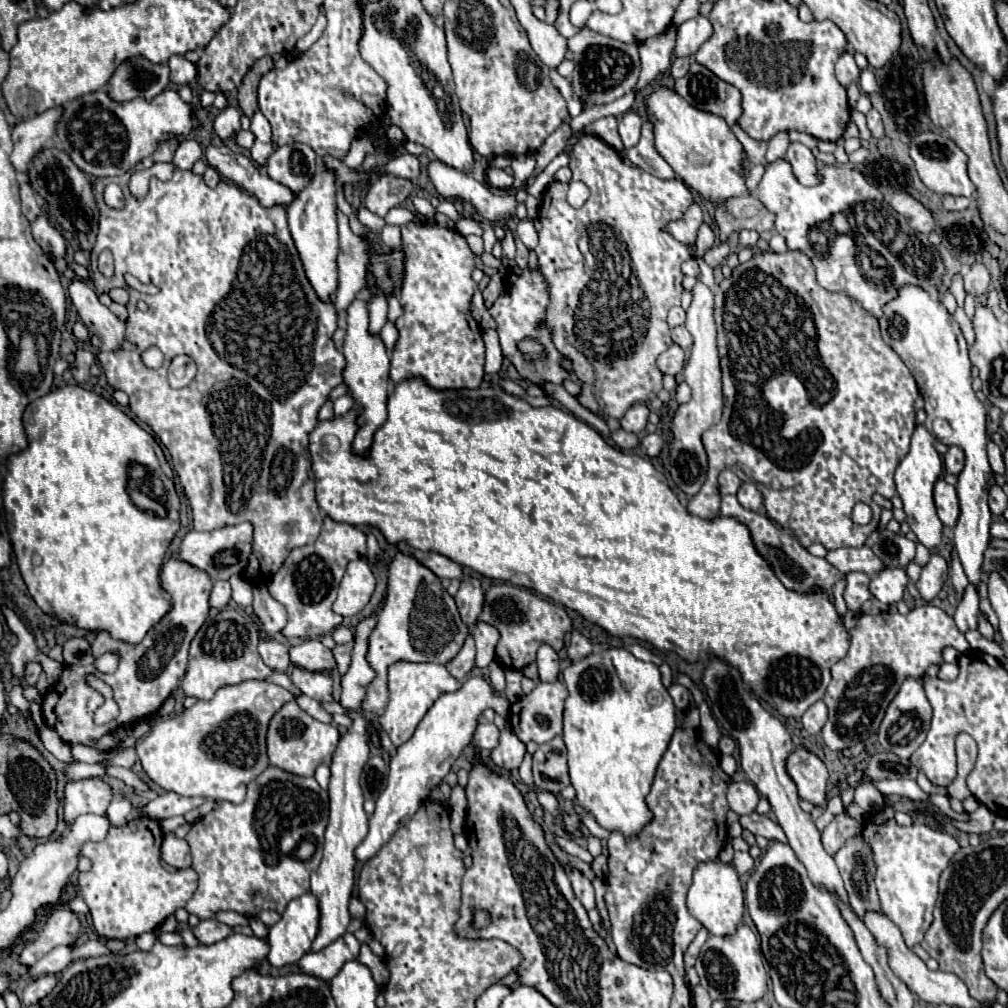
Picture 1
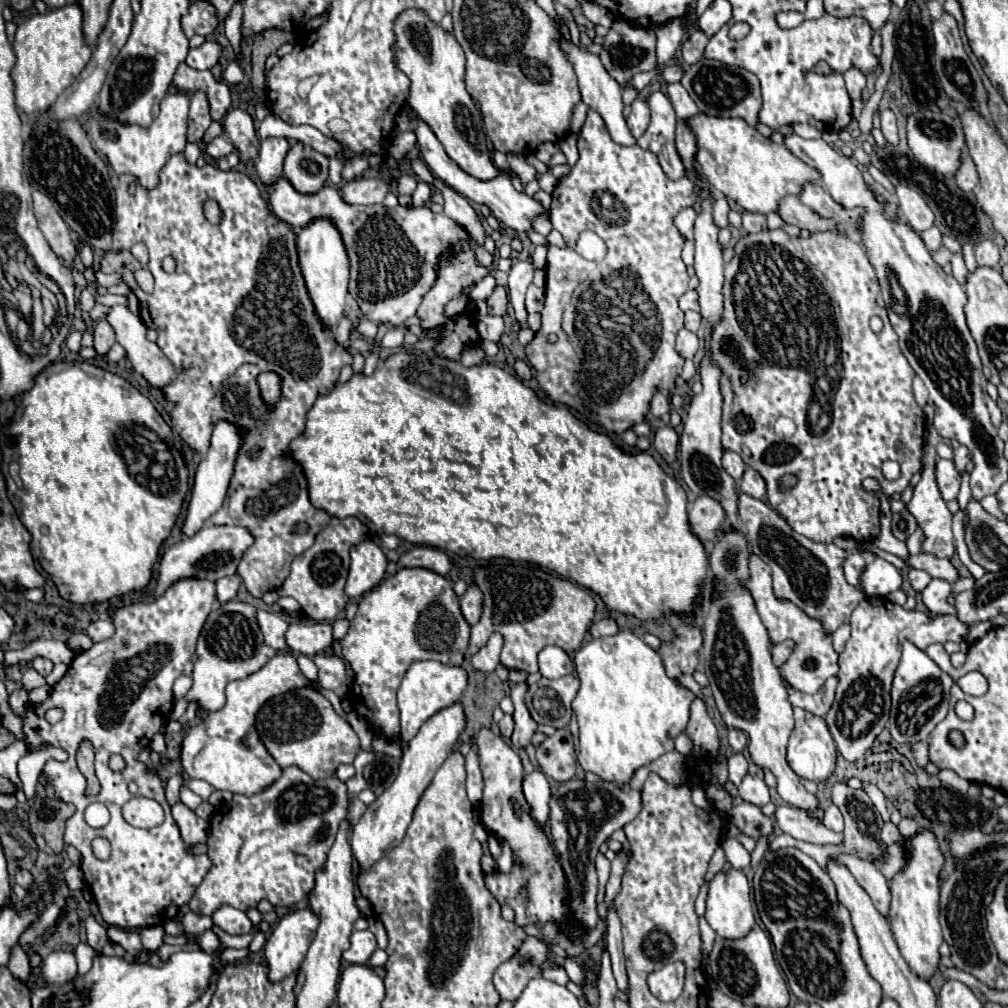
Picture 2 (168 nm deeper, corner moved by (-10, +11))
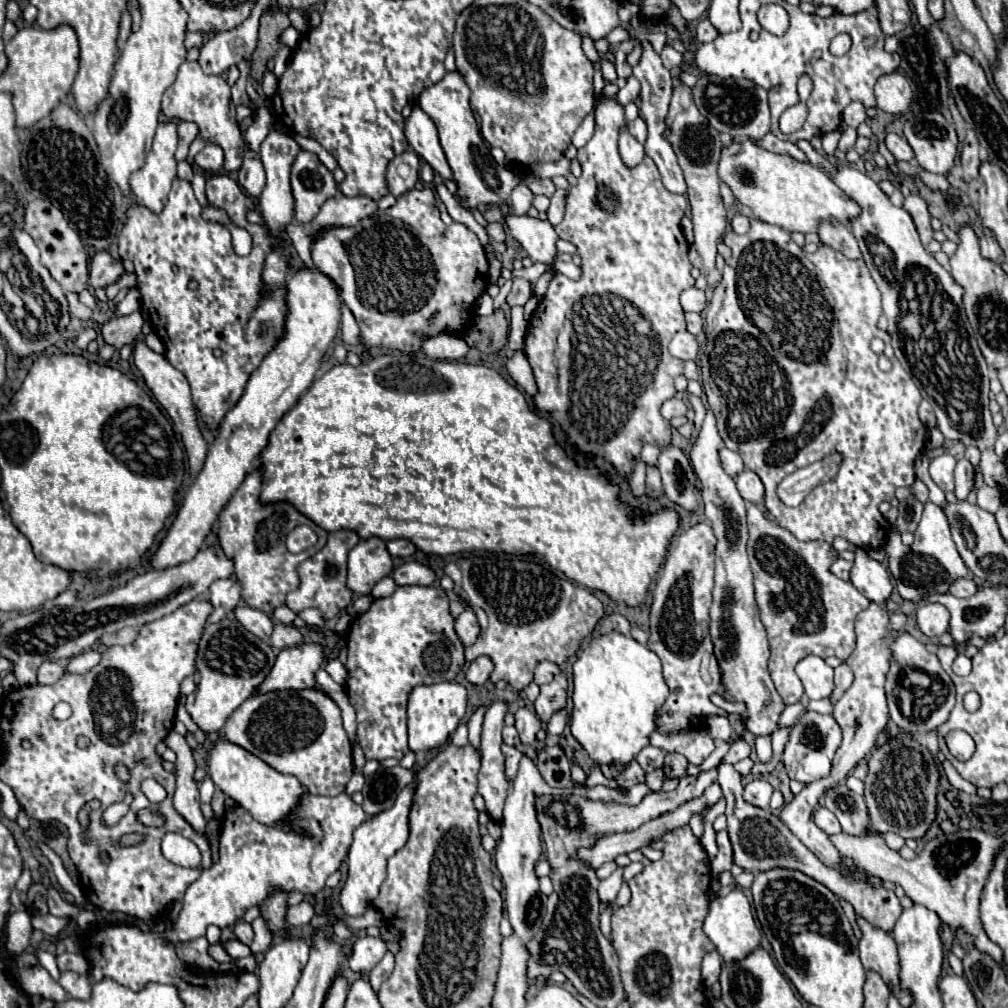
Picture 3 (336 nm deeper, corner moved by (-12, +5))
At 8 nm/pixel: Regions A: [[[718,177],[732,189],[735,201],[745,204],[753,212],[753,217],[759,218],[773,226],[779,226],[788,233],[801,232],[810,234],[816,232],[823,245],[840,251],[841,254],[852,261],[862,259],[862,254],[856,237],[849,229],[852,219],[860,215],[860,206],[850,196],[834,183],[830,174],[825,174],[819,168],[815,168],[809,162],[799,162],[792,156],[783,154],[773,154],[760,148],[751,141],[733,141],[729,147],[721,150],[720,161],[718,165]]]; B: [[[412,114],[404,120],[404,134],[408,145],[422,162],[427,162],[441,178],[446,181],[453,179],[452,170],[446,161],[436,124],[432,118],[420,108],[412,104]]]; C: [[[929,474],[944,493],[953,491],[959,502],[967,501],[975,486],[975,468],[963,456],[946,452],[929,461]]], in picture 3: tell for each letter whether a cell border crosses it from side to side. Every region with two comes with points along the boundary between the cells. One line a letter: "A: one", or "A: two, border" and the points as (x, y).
A: two, border (847, 228), (834, 220), (825, 220), (818, 227), (817, 232)
B: one
C: two, border (958, 457), (953, 469), (953, 490)

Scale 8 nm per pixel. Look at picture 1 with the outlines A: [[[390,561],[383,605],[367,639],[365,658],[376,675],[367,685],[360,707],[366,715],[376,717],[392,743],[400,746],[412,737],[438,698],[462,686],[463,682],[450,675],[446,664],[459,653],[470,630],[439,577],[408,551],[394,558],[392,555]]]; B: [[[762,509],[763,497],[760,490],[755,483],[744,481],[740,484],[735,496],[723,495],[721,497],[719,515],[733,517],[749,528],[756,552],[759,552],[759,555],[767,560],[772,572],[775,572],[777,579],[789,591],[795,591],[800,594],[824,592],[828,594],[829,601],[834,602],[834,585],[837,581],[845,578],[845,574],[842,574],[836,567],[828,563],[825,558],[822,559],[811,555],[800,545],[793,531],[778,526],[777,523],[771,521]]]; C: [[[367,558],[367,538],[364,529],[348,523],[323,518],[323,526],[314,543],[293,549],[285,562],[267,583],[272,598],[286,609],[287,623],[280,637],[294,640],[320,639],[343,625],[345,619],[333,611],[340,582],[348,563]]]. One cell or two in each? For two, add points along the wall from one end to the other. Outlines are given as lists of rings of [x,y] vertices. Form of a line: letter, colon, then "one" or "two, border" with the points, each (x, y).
A: two, border (445, 666), (429, 661), (394, 662), (387, 669), (388, 700), (383, 712), (376, 717)
B: two, border (735, 496), (745, 508), (761, 511)
C: one

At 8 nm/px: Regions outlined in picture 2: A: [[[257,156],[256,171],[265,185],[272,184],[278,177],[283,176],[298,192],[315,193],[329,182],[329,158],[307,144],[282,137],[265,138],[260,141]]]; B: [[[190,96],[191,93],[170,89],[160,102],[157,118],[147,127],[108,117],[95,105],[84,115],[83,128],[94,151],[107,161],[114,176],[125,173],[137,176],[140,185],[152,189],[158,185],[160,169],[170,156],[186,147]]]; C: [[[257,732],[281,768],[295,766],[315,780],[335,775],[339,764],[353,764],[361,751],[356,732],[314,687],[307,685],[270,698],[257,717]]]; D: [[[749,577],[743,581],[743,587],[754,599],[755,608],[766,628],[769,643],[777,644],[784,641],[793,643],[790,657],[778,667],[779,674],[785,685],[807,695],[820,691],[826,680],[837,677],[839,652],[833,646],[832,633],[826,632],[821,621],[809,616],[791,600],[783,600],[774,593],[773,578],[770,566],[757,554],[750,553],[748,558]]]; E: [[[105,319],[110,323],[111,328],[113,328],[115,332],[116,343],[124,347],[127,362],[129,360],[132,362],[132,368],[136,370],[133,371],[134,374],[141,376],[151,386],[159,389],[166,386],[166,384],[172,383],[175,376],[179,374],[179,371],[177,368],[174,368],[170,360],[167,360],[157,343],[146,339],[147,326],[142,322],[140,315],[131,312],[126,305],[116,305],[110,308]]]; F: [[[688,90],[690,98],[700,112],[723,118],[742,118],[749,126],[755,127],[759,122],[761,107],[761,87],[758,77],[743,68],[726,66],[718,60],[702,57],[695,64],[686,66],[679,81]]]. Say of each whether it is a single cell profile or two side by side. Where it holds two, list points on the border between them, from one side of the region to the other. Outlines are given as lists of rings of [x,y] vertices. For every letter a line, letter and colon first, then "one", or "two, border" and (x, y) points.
A: two, border (290, 140), (283, 158), (283, 175)
B: one
C: one
D: one
E: one
F: one

